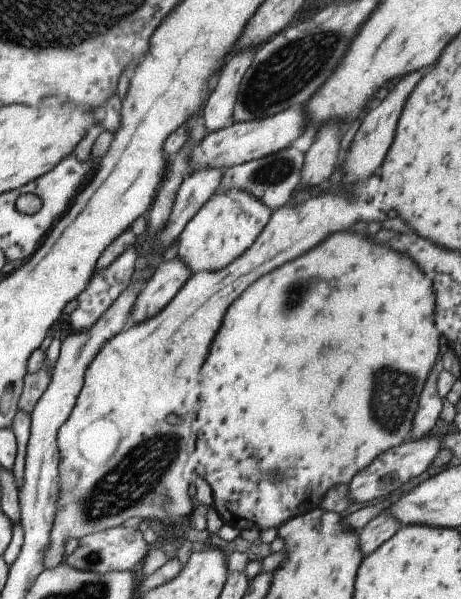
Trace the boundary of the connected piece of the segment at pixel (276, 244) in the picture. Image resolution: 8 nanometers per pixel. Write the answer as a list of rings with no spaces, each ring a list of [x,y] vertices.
[[[329,192],[325,196],[317,196],[317,198],[311,198],[307,202],[303,202],[301,206],[287,206],[281,207],[278,211],[275,211],[272,216],[271,222],[265,227],[263,233],[258,238],[258,241],[253,244],[243,256],[240,256],[235,262],[232,262],[229,266],[226,266],[223,270],[213,271],[206,275],[193,275],[188,281],[185,290],[181,290],[181,294],[177,294],[177,298],[155,318],[151,318],[149,322],[145,324],[139,324],[139,326],[131,326],[129,330],[121,332],[112,338],[97,355],[97,358],[91,363],[91,366],[87,369],[86,379],[84,387],[78,398],[78,403],[75,405],[69,420],[59,429],[58,432],[58,445],[60,450],[60,475],[58,482],[59,498],[57,501],[57,512],[53,521],[51,538],[49,546],[43,551],[44,565],[47,568],[55,568],[58,564],[61,564],[67,557],[65,545],[72,539],[80,541],[83,537],[103,532],[115,527],[120,527],[121,524],[125,524],[127,520],[131,518],[142,518],[148,522],[154,522],[159,526],[168,525],[169,527],[178,526],[184,520],[189,521],[191,512],[196,507],[195,500],[189,494],[191,490],[191,484],[195,480],[197,470],[197,439],[199,432],[199,425],[196,423],[197,416],[193,416],[199,408],[199,378],[201,378],[201,368],[203,364],[207,362],[207,356],[211,352],[211,344],[213,344],[213,338],[217,336],[219,328],[221,328],[221,322],[225,318],[225,312],[235,304],[236,300],[253,284],[264,277],[266,274],[272,272],[276,268],[283,266],[289,260],[295,260],[299,258],[301,254],[309,252],[311,248],[315,248],[319,242],[323,242],[329,234],[333,232],[339,232],[339,230],[345,230],[349,228],[351,224],[351,218],[357,218],[359,214],[355,214],[359,210],[359,206],[351,206],[351,198],[345,198],[343,194],[339,192]]]

